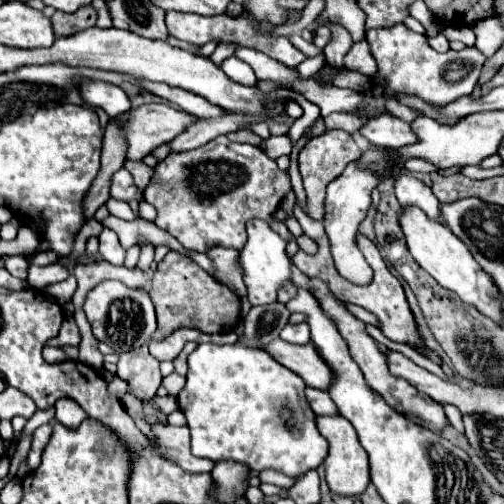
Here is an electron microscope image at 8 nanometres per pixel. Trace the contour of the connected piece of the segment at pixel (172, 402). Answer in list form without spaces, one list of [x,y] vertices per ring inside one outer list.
[[[156,396],[151,401],[147,403],[149,406],[161,407],[161,411],[163,413],[173,413],[173,411],[179,411],[179,401],[177,401],[177,397],[159,397]]]

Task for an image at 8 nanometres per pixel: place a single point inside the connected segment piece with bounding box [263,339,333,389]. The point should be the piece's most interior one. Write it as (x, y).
(301, 359)

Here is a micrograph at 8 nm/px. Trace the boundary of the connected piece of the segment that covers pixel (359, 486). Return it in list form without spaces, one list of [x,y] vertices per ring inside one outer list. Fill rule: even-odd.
[[[333,415],[333,417],[317,417],[317,429],[329,441],[329,455],[325,459],[325,475],[327,475],[329,489],[333,493],[349,495],[349,497],[361,495],[363,489],[367,489],[367,483],[371,481],[369,479],[369,459],[367,459],[365,449],[357,441],[357,433],[353,425],[345,417]]]

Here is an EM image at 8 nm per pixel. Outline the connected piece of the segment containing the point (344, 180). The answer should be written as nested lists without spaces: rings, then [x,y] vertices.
[[[349,163],[343,175],[327,185],[323,225],[331,241],[331,255],[333,255],[337,271],[355,285],[369,285],[373,277],[373,269],[367,265],[363,253],[357,247],[357,227],[365,219],[365,213],[371,205],[371,189],[375,189],[379,181],[381,179],[375,177],[375,173],[369,173],[369,171],[365,173],[357,167],[357,163]]]

